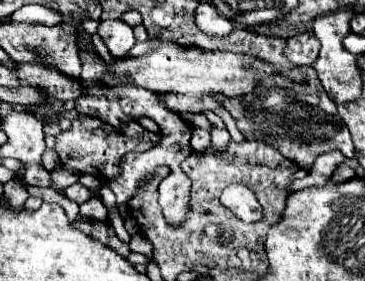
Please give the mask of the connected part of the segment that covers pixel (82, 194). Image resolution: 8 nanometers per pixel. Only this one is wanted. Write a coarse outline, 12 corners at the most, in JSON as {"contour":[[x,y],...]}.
{"contour":[[80,182],[62,190],[62,196],[82,204],[92,196]]}

